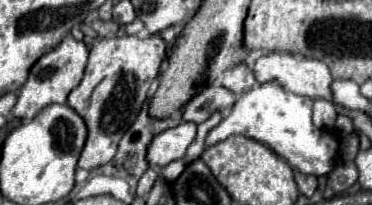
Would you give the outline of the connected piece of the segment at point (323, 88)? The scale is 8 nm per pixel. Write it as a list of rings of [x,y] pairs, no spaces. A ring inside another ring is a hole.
[[[273,52],[257,60],[255,78],[259,84],[281,82],[285,90],[311,100],[333,100],[329,94],[331,72],[321,60],[299,60],[291,52]]]

